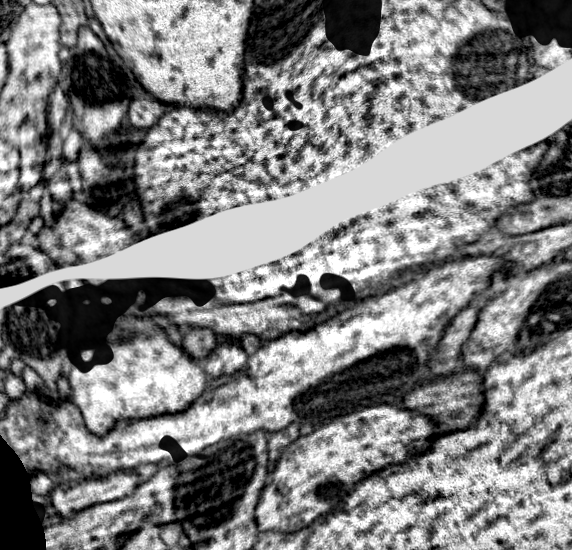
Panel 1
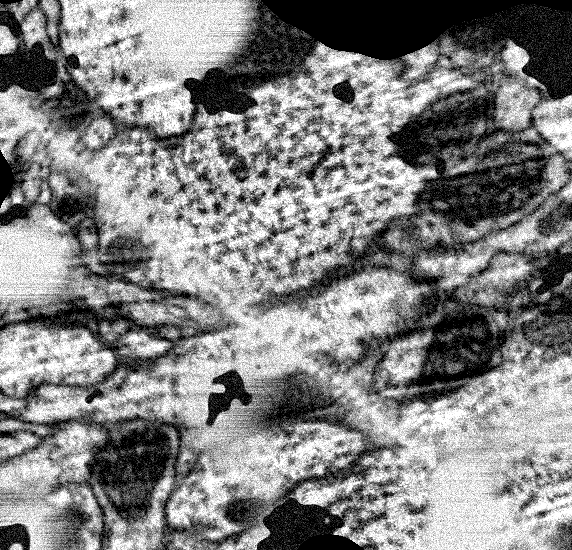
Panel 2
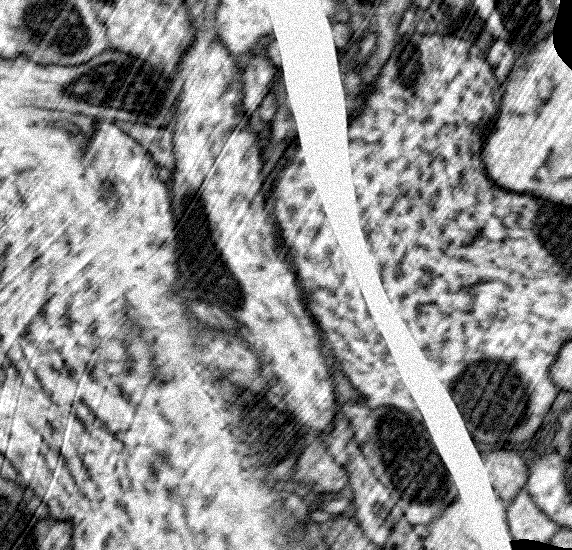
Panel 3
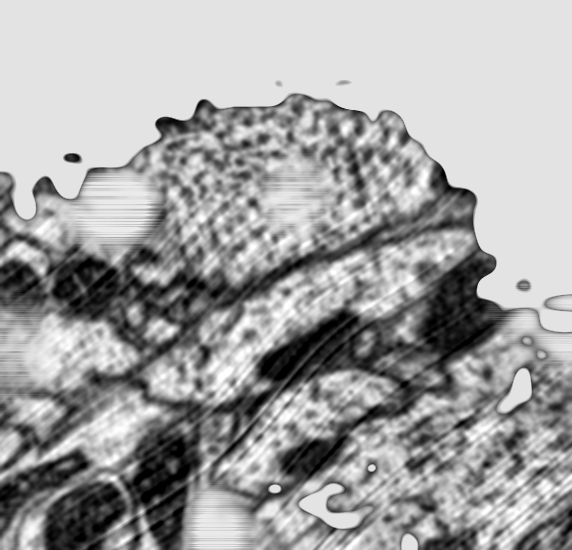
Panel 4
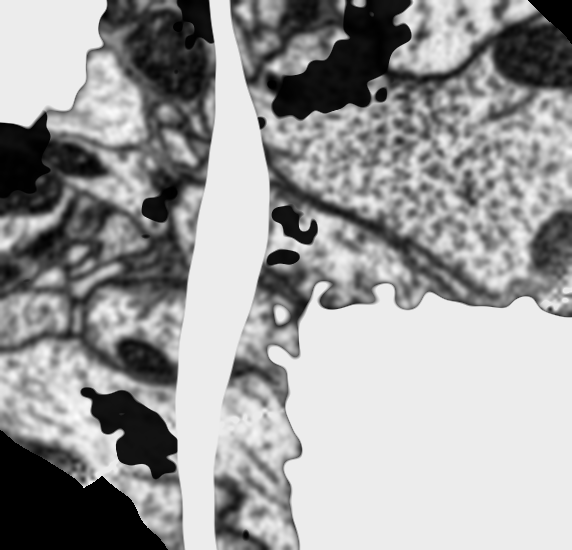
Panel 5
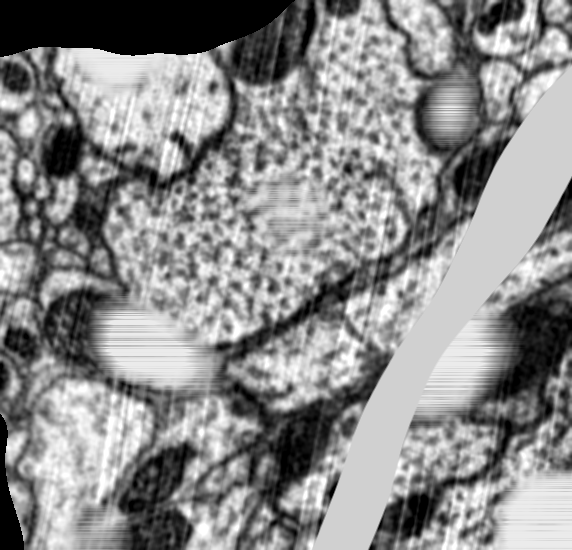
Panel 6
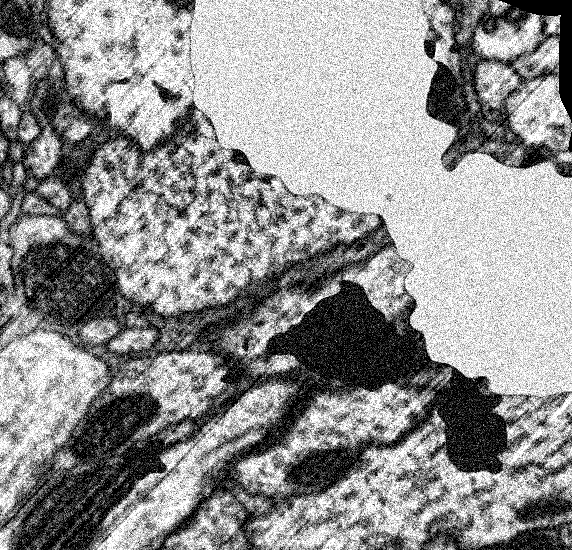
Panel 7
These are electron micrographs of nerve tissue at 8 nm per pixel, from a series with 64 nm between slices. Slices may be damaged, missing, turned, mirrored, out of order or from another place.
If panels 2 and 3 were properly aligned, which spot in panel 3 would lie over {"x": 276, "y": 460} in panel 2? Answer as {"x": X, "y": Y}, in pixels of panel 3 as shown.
{"x": 143, "y": 228}

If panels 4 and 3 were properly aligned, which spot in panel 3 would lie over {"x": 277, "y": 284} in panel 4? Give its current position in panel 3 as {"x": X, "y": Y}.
{"x": 267, "y": 234}

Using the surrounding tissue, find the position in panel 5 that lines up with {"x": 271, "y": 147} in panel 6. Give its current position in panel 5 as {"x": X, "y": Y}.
{"x": 451, "y": 115}

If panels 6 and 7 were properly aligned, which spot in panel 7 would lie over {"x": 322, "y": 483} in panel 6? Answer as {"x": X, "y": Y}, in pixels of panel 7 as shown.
{"x": 274, "y": 459}

